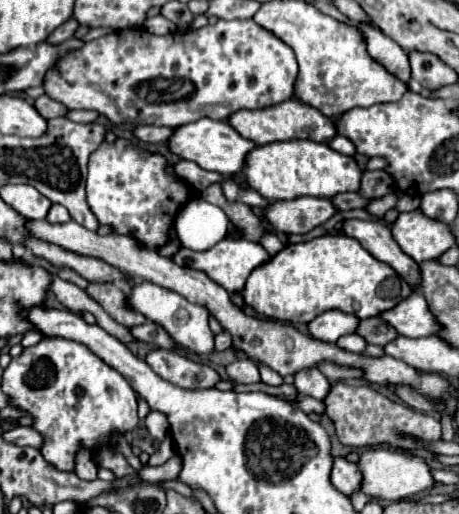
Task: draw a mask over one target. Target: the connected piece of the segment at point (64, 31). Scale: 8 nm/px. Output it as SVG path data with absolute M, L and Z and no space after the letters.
M69 19L67 23L63 23L61 27L57 27L57 29L47 37L47 43L49 43L49 45L59 45L59 43L67 41L67 39L75 33L77 27L79 27L77 21L75 21L75 19Z

